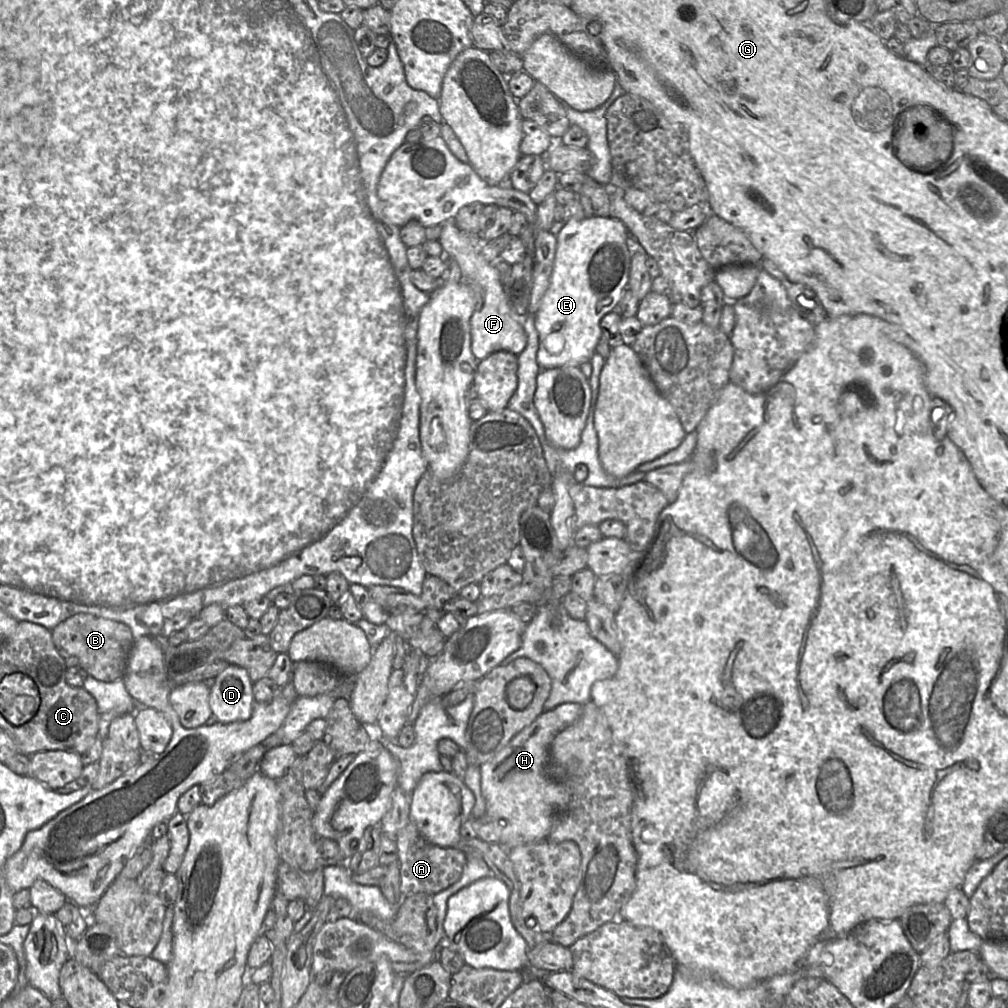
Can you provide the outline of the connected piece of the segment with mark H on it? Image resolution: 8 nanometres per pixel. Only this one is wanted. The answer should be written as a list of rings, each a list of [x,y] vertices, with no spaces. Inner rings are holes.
[[[564,703],[544,711],[499,753],[481,765],[481,792],[486,814],[501,825],[499,845],[507,851],[518,845],[546,839],[555,825],[555,817],[568,807],[568,787],[549,778],[545,766],[552,739],[579,718],[582,707],[583,704],[579,703]]]

